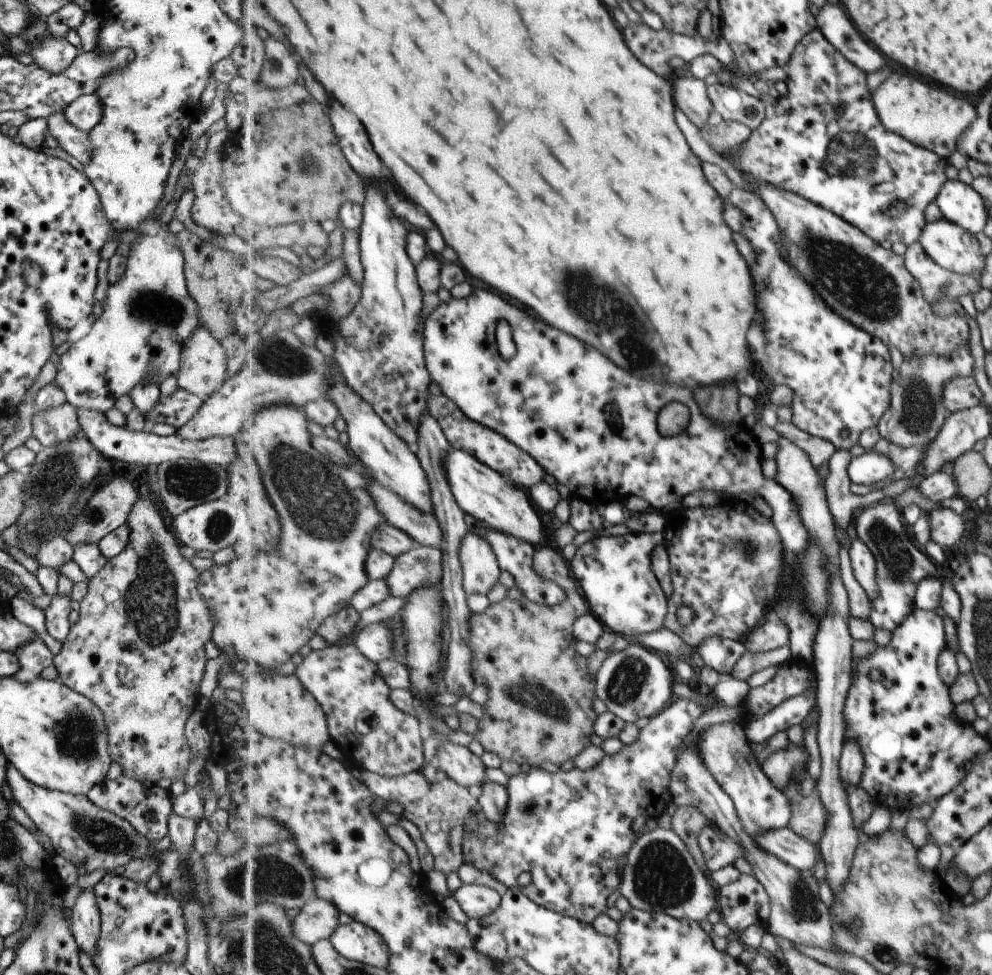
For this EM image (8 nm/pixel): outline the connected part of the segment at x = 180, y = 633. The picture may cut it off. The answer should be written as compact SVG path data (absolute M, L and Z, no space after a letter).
M138 497L138 499L135 501L135 504L131 507L131 510L128 512L126 518L126 524L129 527L129 534L125 548L123 548L123 550L119 554L116 554L114 557L108 558L105 561L105 564L101 567L101 570L99 570L97 574L94 574L88 580L88 582L86 582L86 593L84 594L84 597L80 600L80 607L77 620L70 626L67 636L62 640L61 649L59 650L59 652L56 655L53 655L52 664L56 670L55 680L58 683L64 684L65 686L68 686L71 690L74 690L75 692L82 694L83 696L85 696L85 698L88 698L95 706L97 706L97 708L101 711L101 714L104 718L104 736L107 741L108 753L111 757L111 760L119 764L119 768L121 768L122 772L121 775L125 775L126 777L135 779L139 782L147 781L153 784L157 784L157 782L159 782L159 780L163 780L163 778L167 778L167 780L171 781L181 779L185 774L185 770L187 770L187 766L189 766L189 758L191 758L192 754L190 753L190 748L188 747L188 744L186 743L184 737L184 724L187 720L187 717L194 710L195 700L197 700L197 698L200 697L198 692L198 684L199 680L201 680L203 666L205 664L205 661L207 660L206 654L204 653L204 646L205 643L210 640L213 617L211 617L211 612L210 608L208 607L208 604L202 599L202 596L198 593L198 590L196 589L197 584L199 582L199 574L191 567L191 564L189 564L189 560L186 560L185 558L183 558L183 556L181 556L181 554L179 554L179 549L181 546L176 542L173 533L169 534L168 530L165 529L167 526L163 522L163 514L161 514L159 507L155 506L154 503L155 499L151 503L147 498Z

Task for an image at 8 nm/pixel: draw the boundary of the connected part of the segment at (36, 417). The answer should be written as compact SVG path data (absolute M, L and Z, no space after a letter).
M65 402L47 410L34 411L31 415L31 436L43 447L67 441L79 432L77 410Z

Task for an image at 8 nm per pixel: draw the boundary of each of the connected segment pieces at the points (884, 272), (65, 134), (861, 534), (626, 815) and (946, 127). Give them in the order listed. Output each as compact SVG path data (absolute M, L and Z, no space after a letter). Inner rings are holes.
M742 176L756 189L756 193L777 217L784 232L781 236L782 243L786 248L785 252L789 254L791 264L797 266L797 270L803 274L806 281L810 282L810 285L817 286L817 292L821 290L821 296L826 303L843 318L849 319L854 325L880 338L887 346L895 346L903 354L904 359L914 355L921 359L930 352L947 356L951 351L964 347L969 342L969 322L965 322L967 317L963 313L943 318L934 315L931 306L925 302L920 283L909 274L904 255L897 254L893 248L888 250L883 248L860 228L801 195L781 190L771 183L761 183L760 179Z
M61 111L46 118L46 134L50 134L55 138L59 146L71 158L75 158L82 165L89 162L90 140L88 134L68 123Z
M881 500L858 513L855 520L856 534L876 558L876 581L878 597L872 602L870 622L874 628L883 628L891 633L899 629L903 621L909 616L909 598L916 594L915 586L927 576L935 574L935 564L919 552L911 542L905 530L901 510L894 500Z
M677 697L671 706L649 720L633 744L623 746L615 755L606 756L591 770L575 768L567 772L547 772L534 767L528 773L520 772L509 777L509 802L502 823L489 820L480 809L468 816L462 844L465 862L474 864L483 872L490 872L503 887L521 889L545 908L593 924L606 912L609 896L619 890L622 883L623 870L617 870L617 860L619 856L627 858L638 839L633 831L633 820L637 816L648 818L667 813L673 800L670 786L672 772L678 764L681 746L703 712L705 708L701 704ZM525 872L531 874L530 883L519 887L519 876Z
M899 72L884 80L872 92L872 99L881 122L884 122L890 131L900 134L917 146L934 151L944 159L957 150L957 140L975 118L975 108L965 98L953 96L945 90L923 84L909 74Z

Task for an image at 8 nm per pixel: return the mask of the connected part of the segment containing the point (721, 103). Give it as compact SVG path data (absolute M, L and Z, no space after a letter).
M733 84L711 85L708 93L718 118L742 122L753 130L766 120L767 104Z

